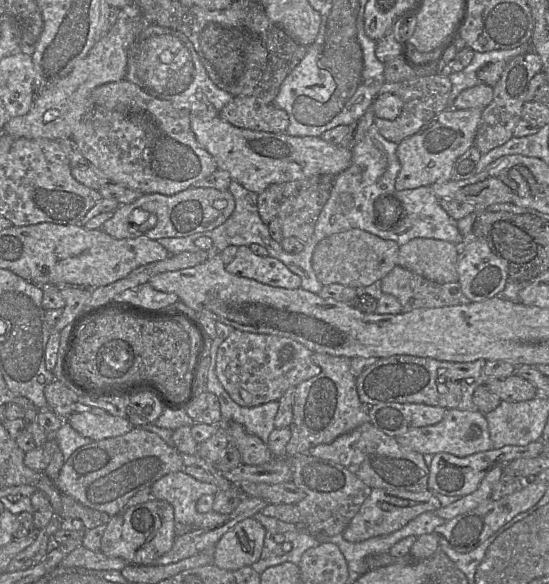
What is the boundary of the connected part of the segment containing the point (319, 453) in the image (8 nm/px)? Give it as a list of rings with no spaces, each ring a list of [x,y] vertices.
[[[366,422],[328,444],[319,444],[309,450],[311,456],[338,463],[372,489],[402,492],[428,490],[429,468],[423,455],[401,446],[390,437]]]

